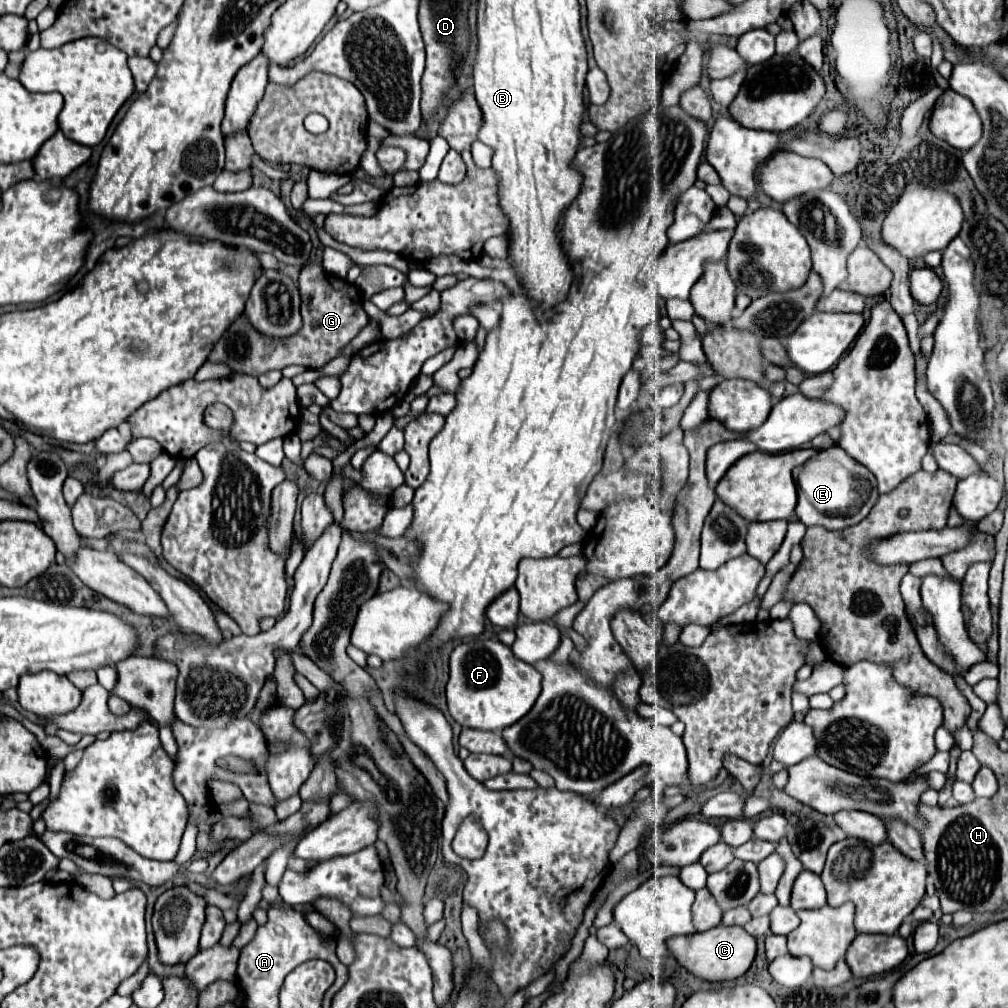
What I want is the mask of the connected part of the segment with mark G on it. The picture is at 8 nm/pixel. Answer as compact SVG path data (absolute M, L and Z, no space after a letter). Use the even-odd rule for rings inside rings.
M322 261L306 263L306 267L302 267L298 287L302 299L302 329L298 333L290 337L266 337L250 325L246 315L240 315L210 351L210 363L224 363L230 367L230 371L246 373L252 377L260 377L262 373L274 369L282 371L288 365L320 369L338 357L342 347L368 325L370 317L364 317L360 289L346 279L326 273L326 269L322 269Z

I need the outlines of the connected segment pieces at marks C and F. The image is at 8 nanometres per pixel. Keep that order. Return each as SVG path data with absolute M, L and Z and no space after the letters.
M718 925L704 933L670 937L668 949L678 959L682 967L686 967L692 975L704 981L734 981L742 977L756 957L756 939L746 933L744 927L726 927Z
M474 639L470 643L458 645L450 655L450 679L446 685L448 695L448 711L462 727L476 727L476 729L488 729L488 731L502 731L510 725L514 725L518 719L522 719L530 707L534 707L534 701L540 693L542 675L522 659L518 659L510 647L496 639Z

